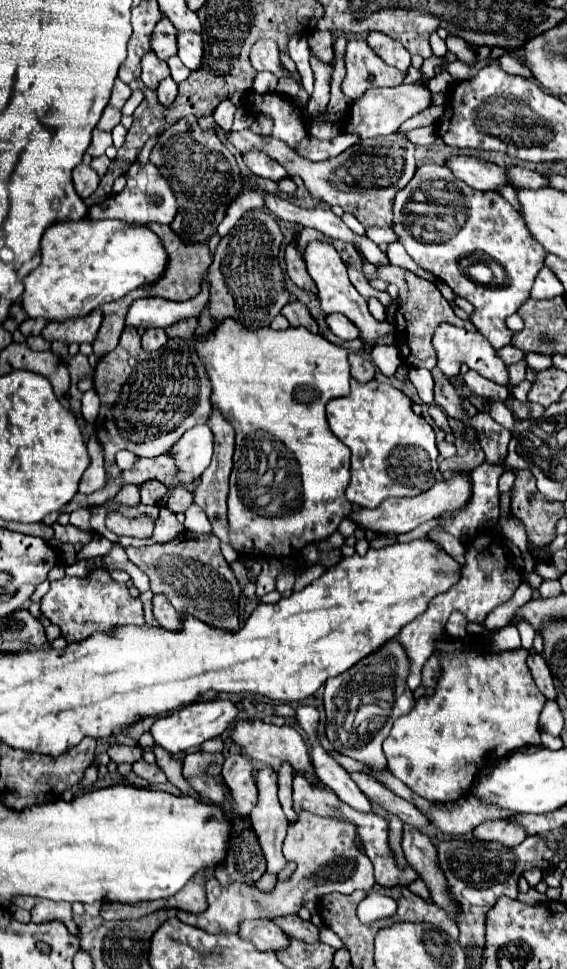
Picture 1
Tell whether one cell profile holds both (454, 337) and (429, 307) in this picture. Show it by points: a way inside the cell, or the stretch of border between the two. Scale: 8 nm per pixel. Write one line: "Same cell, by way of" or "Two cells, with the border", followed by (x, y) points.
Two cells, with the border (437, 370), (437, 357), (432, 343), (437, 326), (443, 322), (448, 322), (470, 331), (476, 331)

